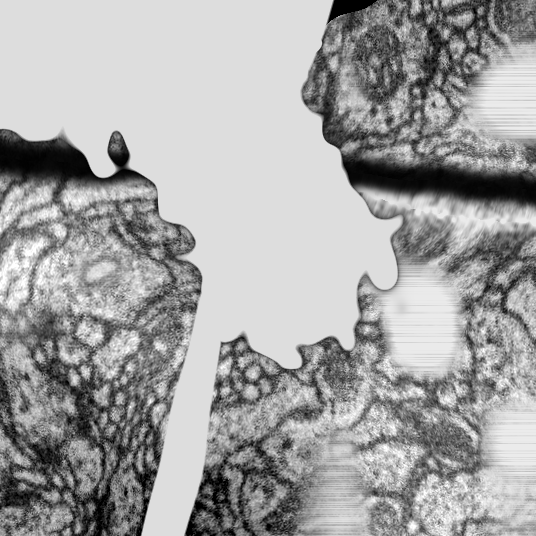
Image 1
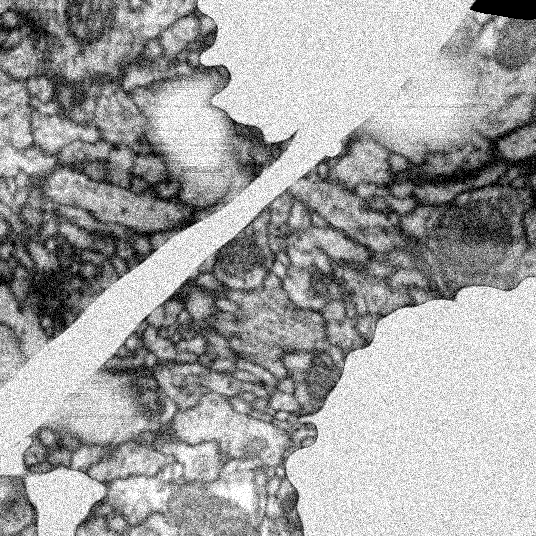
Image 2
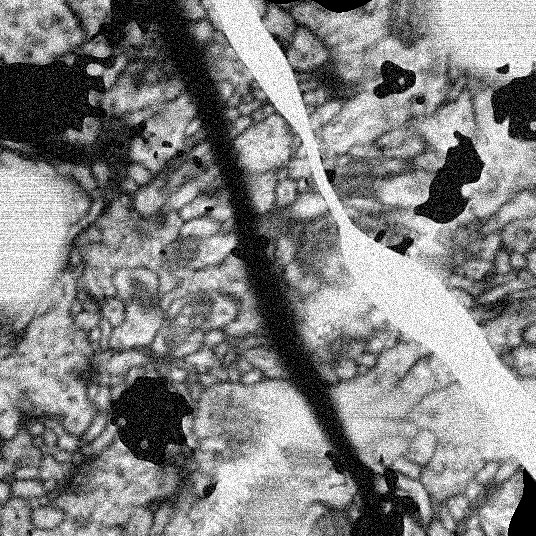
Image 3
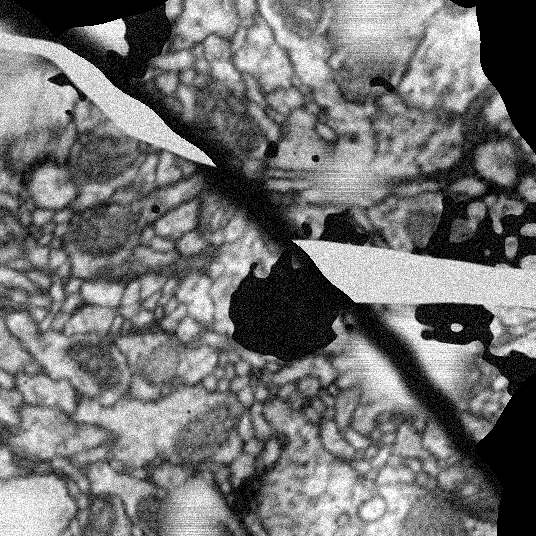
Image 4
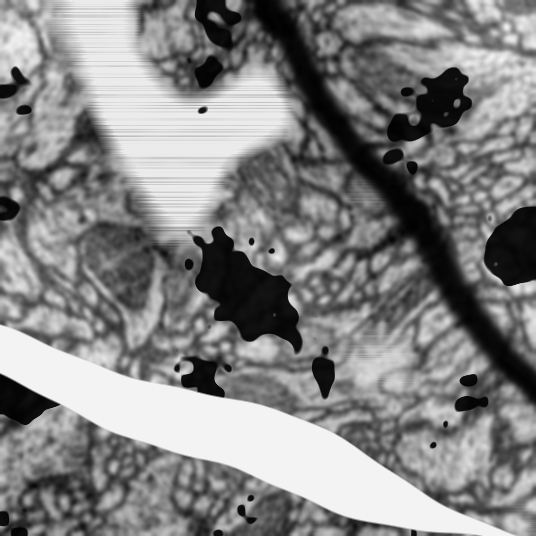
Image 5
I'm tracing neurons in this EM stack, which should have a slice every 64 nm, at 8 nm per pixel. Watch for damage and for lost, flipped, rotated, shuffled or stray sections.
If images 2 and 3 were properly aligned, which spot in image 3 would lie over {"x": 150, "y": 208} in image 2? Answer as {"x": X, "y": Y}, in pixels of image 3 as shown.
{"x": 294, "y": 207}

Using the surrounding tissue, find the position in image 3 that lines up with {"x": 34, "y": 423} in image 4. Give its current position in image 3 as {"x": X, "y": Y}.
{"x": 369, "y": 458}

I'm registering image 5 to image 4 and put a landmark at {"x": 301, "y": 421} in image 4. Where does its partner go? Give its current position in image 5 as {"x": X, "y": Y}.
{"x": 147, "y": 471}

